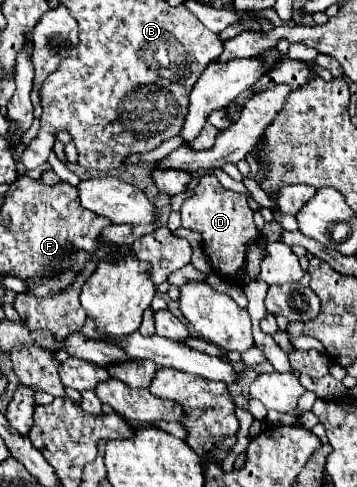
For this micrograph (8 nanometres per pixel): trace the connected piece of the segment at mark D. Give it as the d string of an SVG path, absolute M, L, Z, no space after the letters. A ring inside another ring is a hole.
M204 175L198 181L194 195L184 201L180 215L182 215L182 227L198 231L202 235L202 249L210 259L212 271L226 279L240 275L248 245L254 237L258 237L252 211L246 203L246 195L224 189L214 175Z

